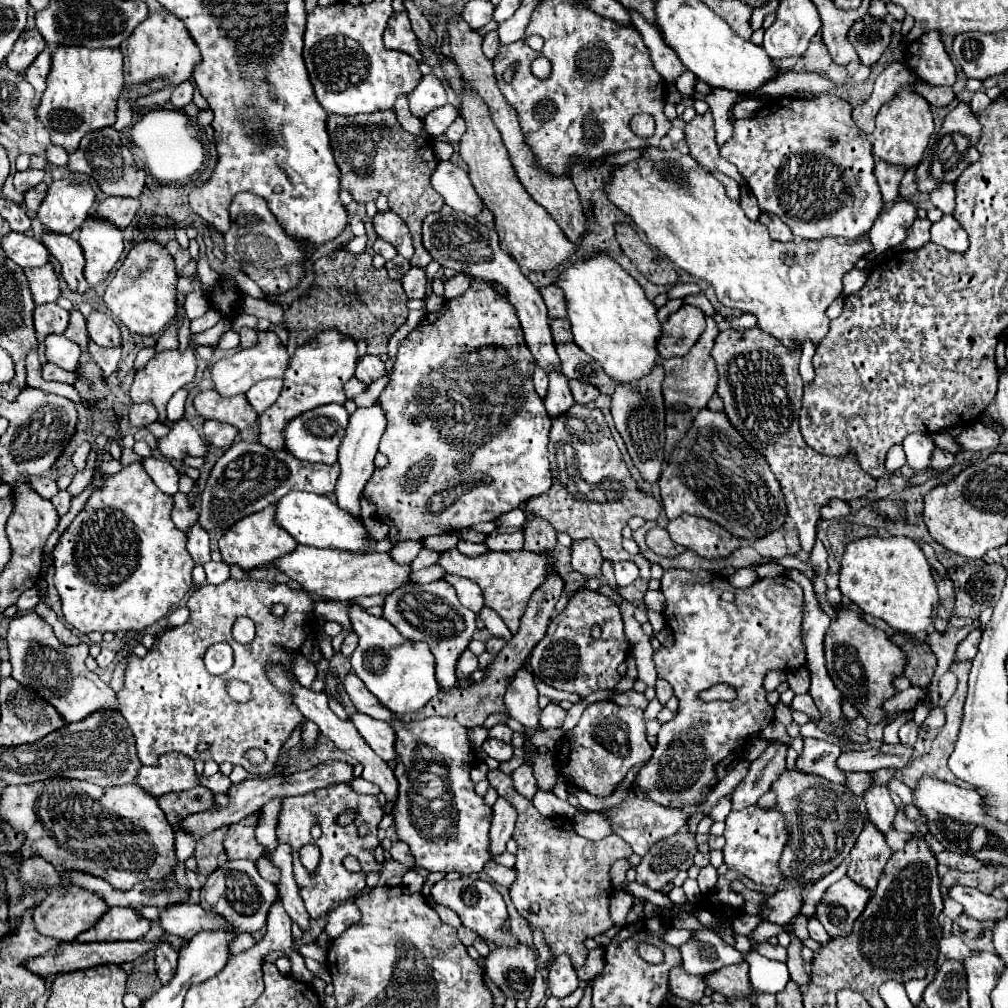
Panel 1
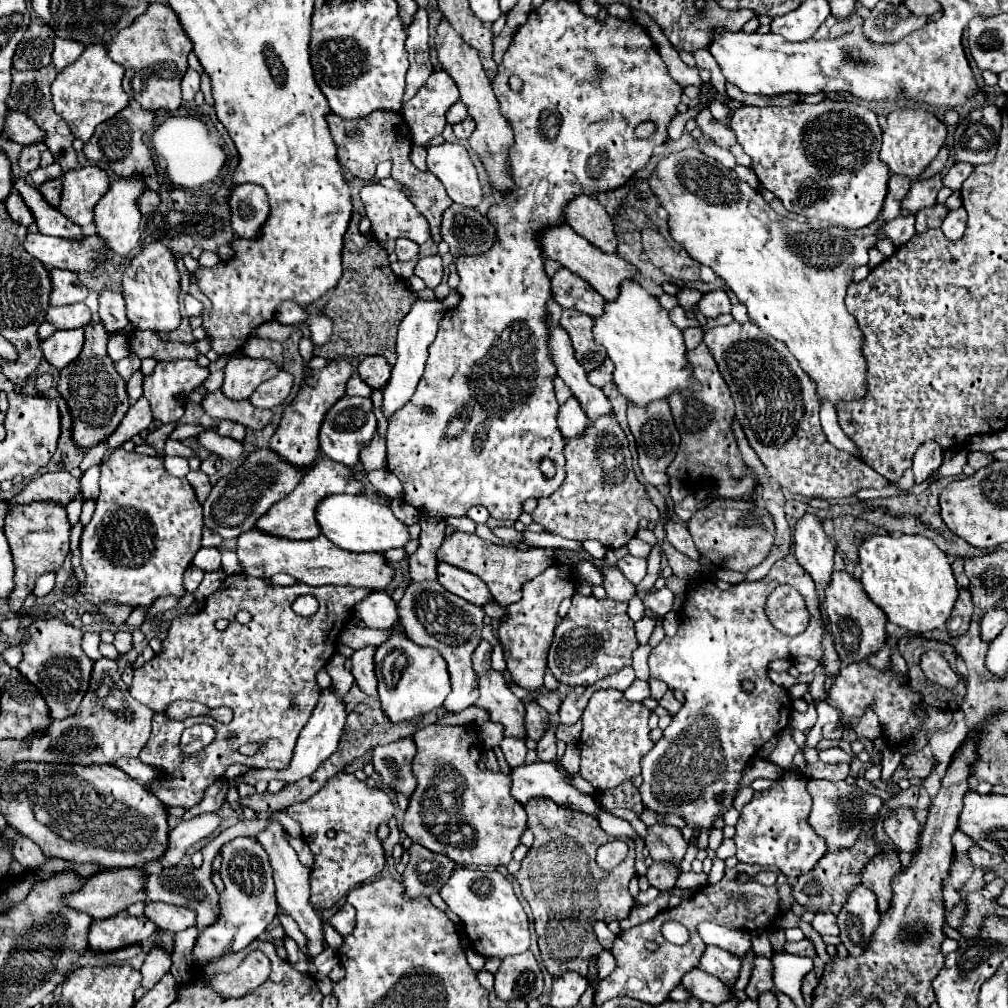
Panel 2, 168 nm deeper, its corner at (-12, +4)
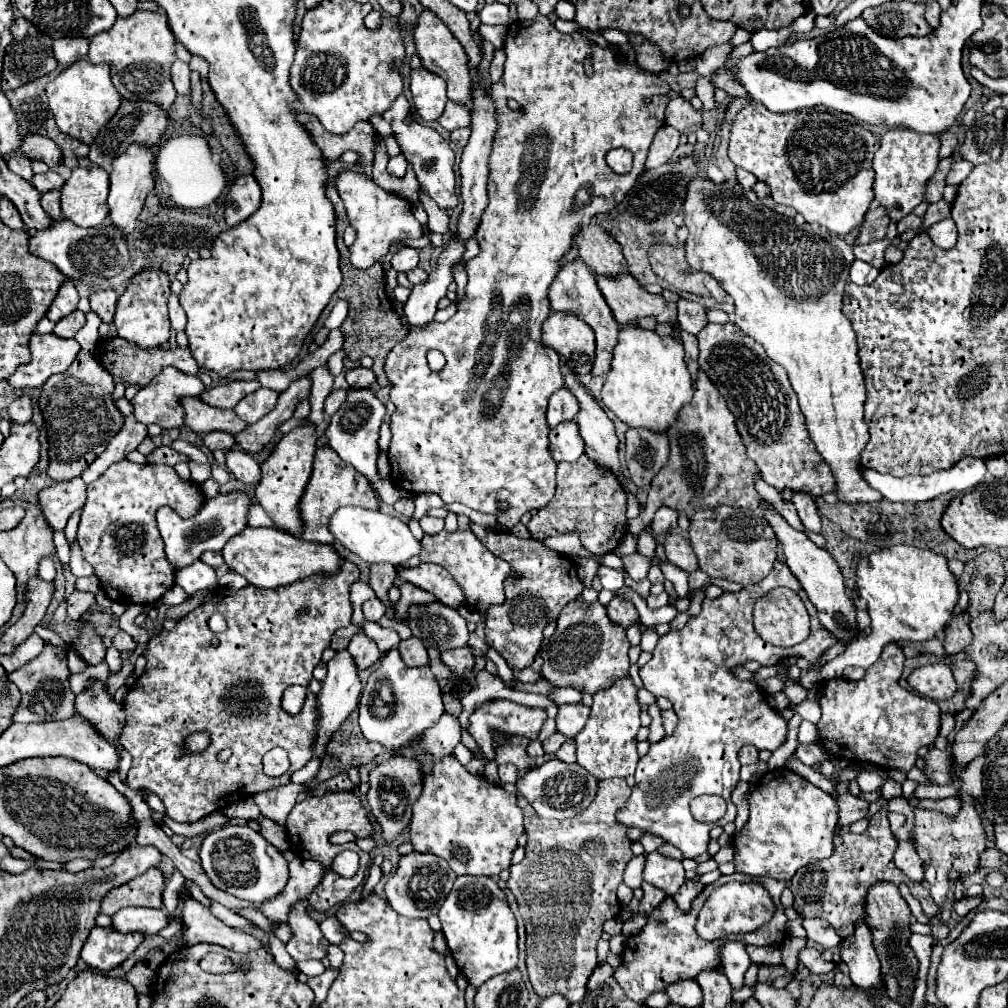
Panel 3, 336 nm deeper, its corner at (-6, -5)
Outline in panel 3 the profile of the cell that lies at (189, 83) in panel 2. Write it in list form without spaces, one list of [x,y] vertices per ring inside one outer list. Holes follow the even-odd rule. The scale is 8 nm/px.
[[[175,60],[173,66],[171,66],[171,80],[175,84],[175,90],[177,94],[187,94],[189,92],[189,76],[191,76],[191,68],[189,64],[181,62],[181,60]]]

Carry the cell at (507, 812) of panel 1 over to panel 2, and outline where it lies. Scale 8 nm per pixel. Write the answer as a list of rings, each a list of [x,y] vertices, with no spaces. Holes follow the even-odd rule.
[[[535,761],[531,765],[513,767],[511,769],[511,779],[513,779],[511,795],[523,807],[533,797],[553,797],[553,801],[557,801],[557,805],[561,807],[591,813],[599,817],[603,811],[597,807],[593,797],[587,797],[579,793],[577,789],[573,789],[569,783],[565,783],[563,773],[567,771],[561,767],[559,761],[553,761],[553,763]]]

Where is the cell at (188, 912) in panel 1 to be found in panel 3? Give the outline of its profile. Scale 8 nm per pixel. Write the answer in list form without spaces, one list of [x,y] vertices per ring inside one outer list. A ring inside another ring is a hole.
[[[123,908],[111,916],[111,926],[117,932],[141,932],[141,934],[157,934],[167,926],[167,912],[163,908]]]

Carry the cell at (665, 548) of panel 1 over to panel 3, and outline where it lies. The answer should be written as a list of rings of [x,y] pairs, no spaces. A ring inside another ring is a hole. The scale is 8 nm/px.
[[[667,534],[665,538],[665,554],[667,554],[667,560],[671,564],[675,564],[677,568],[685,570],[685,572],[693,572],[697,570],[697,556],[689,544],[689,540],[685,540],[683,536],[679,534]]]

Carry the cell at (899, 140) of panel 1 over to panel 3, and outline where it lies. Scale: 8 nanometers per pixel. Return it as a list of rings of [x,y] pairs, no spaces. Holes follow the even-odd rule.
[[[887,130],[881,138],[881,148],[873,156],[875,170],[875,200],[885,208],[893,222],[911,214],[917,204],[925,200],[925,186],[939,166],[939,138],[931,134],[919,134],[915,130]]]

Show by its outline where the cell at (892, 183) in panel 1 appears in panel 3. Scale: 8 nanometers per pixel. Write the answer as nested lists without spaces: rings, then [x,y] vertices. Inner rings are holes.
[[[875,206],[865,214],[865,222],[861,224],[861,232],[855,240],[855,244],[869,244],[875,240],[883,240],[887,234],[887,226],[889,226],[889,216],[887,212],[883,212],[883,208]]]

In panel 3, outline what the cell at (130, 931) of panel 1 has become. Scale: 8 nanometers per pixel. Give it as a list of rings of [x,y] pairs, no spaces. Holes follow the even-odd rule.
[[[95,926],[81,948],[81,958],[95,970],[107,972],[117,968],[123,960],[127,960],[135,948],[143,942],[143,934],[119,934],[111,928]]]

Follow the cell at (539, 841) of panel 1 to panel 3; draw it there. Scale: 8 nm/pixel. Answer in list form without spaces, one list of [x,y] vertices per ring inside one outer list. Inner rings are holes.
[[[623,778],[601,780],[595,802],[583,814],[563,822],[541,818],[523,796],[517,796],[517,804],[523,810],[525,818],[527,854],[523,862],[509,868],[511,878],[507,882],[507,888],[515,894],[519,914],[527,928],[527,974],[539,998],[561,994],[569,1004],[575,1004],[585,996],[585,984],[597,964],[597,942],[603,934],[603,922],[617,916],[621,910],[617,888],[623,882],[625,864],[633,858],[625,828],[615,820],[617,810],[625,806],[629,796],[631,788]]]

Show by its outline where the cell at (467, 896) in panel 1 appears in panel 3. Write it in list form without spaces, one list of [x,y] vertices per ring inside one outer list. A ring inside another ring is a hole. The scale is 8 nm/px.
[[[457,876],[453,890],[449,892],[447,900],[443,902],[441,910],[439,910],[439,920],[443,924],[441,932],[447,940],[447,946],[453,954],[453,960],[457,964],[457,968],[461,970],[461,974],[467,978],[467,982],[475,988],[479,988],[483,982],[487,982],[489,978],[497,976],[497,974],[505,974],[515,970],[517,966],[517,922],[515,916],[507,904],[505,892],[497,886],[497,882],[493,878],[487,876]]]

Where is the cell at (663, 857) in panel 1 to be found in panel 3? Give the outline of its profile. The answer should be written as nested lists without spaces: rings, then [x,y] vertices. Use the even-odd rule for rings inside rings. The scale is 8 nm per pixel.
[[[643,882],[643,892],[645,892],[645,896],[641,898],[641,902],[639,902],[639,914],[643,914],[643,916],[649,916],[663,900],[665,900],[665,892],[661,892],[659,888],[655,888],[655,886],[651,886],[651,884],[647,884],[647,882]]]

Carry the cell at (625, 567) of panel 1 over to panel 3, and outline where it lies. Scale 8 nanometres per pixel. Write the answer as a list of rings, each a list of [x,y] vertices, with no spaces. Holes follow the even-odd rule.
[[[599,566],[599,574],[597,576],[601,578],[601,586],[605,590],[611,590],[611,592],[615,592],[617,588],[621,588],[623,582],[625,582],[625,572],[613,570],[609,566]]]

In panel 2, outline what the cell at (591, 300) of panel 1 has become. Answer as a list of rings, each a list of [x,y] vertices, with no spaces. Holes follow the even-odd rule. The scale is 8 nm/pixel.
[[[625,279],[619,287],[619,299],[617,301],[607,301],[603,307],[603,315],[593,319],[593,339],[605,347],[609,359],[615,365],[613,381],[617,389],[621,391],[623,397],[637,405],[649,405],[655,399],[669,397],[677,389],[691,387],[691,373],[683,371],[687,367],[687,357],[685,357],[685,343],[683,343],[683,331],[679,331],[673,321],[669,319],[669,313],[661,307],[657,297],[653,297],[647,289],[641,287],[639,281]]]

